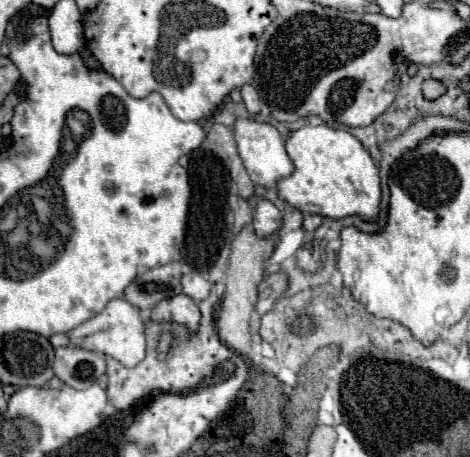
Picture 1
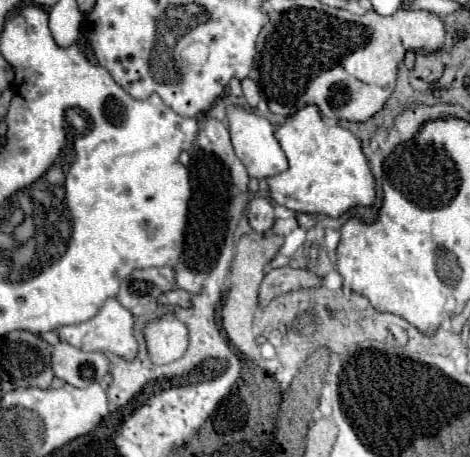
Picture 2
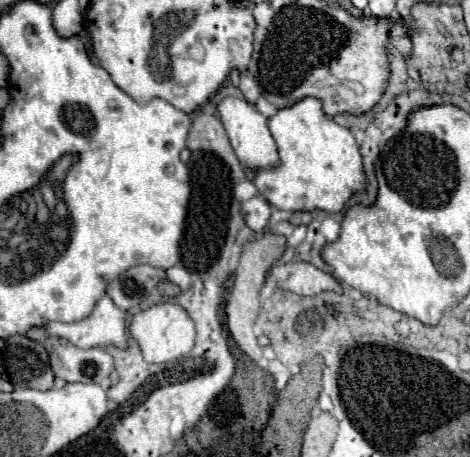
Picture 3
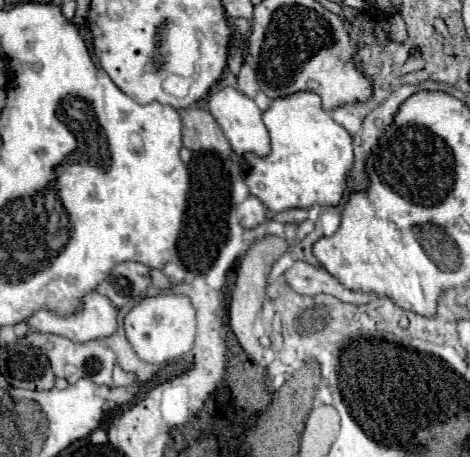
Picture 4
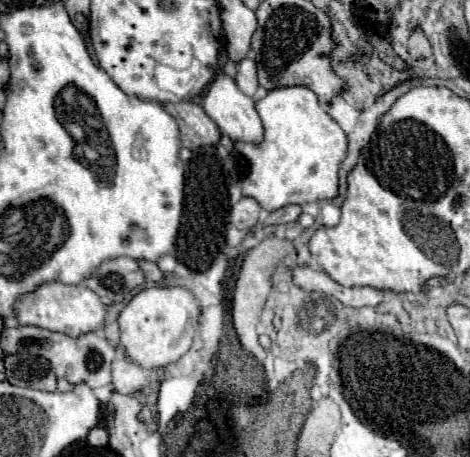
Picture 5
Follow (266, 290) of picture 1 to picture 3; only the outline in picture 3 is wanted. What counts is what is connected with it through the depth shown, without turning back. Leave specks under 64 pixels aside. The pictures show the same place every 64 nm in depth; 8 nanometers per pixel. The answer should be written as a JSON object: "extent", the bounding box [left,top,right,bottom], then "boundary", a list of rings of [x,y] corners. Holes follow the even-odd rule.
{"extent":[272,262,344,296],"boundary":[[[292,262],[286,266],[274,266],[272,274],[276,276],[276,282],[280,288],[290,290],[300,296],[316,296],[326,290],[344,294],[344,288],[332,274],[322,272],[320,268],[308,262]]]}

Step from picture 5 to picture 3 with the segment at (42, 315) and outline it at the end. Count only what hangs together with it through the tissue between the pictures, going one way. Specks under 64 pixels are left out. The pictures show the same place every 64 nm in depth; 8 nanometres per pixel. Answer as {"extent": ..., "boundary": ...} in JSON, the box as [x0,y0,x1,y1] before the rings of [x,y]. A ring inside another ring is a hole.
{"extent":[44,296,126,348],"boundary":[[[102,296],[96,302],[96,308],[86,316],[84,320],[78,322],[52,322],[46,324],[44,330],[50,336],[60,336],[70,340],[72,344],[80,348],[92,348],[92,346],[126,346],[126,314],[116,308],[116,304],[108,298]]]}

